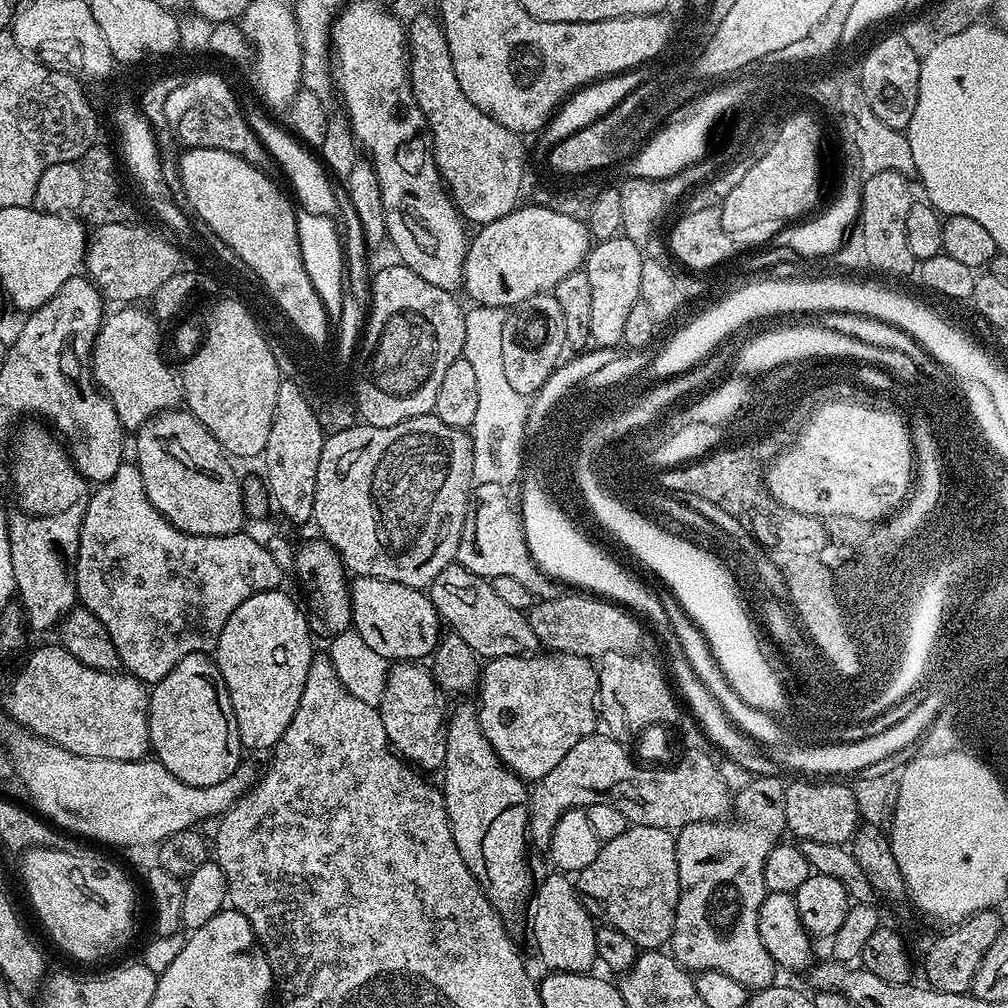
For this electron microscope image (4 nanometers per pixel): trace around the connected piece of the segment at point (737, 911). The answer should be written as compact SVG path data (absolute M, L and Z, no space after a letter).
M760 776L752 780L734 796L734 816L723 820L690 822L675 833L676 853L678 854L678 878L680 897L674 918L674 930L670 941L670 954L683 968L693 973L721 972L734 982L742 982L749 990L773 987L772 980L778 975L776 963L766 954L762 938L758 935L758 910L766 895L764 886L764 867L766 854L785 835L784 790L785 781L776 776Z

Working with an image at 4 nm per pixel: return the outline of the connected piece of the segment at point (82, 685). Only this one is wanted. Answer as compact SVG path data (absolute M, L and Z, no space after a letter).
M52 642L45 648L36 648L24 660L24 665L16 672L8 697L2 704L3 711L17 720L27 732L41 736L70 754L99 760L142 760L149 755L150 730L148 729L148 698L150 692L144 681L123 670L107 672L82 666L74 654L70 654L59 643Z

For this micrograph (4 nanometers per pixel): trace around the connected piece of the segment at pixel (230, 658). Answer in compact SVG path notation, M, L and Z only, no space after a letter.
M284 590L254 594L230 614L230 618L222 626L222 634L218 638L218 646L214 659L222 678L226 682L226 690L230 694L230 706L234 706L234 718L238 722L238 738L241 749L260 752L275 748L276 743L286 734L286 726L290 726L290 718L294 718L294 710L298 710L298 702L302 702L302 686L306 686L306 673L314 655L312 649L314 632L310 620L304 612L284 593Z

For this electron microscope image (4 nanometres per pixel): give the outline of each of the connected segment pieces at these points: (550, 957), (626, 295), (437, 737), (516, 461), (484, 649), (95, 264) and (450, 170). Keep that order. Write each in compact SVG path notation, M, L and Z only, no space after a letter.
M555 874L548 876L544 881L535 885L530 897L530 912L532 908L532 940L536 943L536 952L540 960L545 964L545 969L553 972L583 972L585 974L593 971L592 963L597 963L596 954L596 930L597 921L584 908L584 901L580 899L580 893L576 885L567 875Z
M626 235L612 236L591 245L586 271L590 278L590 340L597 349L606 350L623 338L626 316L641 301L642 262L646 258L641 245Z
M397 661L389 667L383 696L378 705L387 740L405 761L423 771L437 771L445 762L446 701L445 692L425 665L415 661Z
M474 306L465 311L465 341L462 358L470 363L477 378L478 405L470 429L474 450L473 481L485 485L493 483L505 488L521 477L528 440L527 397L518 394L507 381L502 357L502 331L507 311L503 308Z
M453 562L446 566L446 570L442 570L442 574L438 574L438 578L434 578L426 591L441 621L485 661L527 656L541 647L540 639L531 629L529 617L510 606L505 599L498 598L491 579L474 574Z
M133 222L131 224L101 224L99 226L93 227L91 229L90 235L86 240L86 251L84 254L84 263L82 265L83 271L86 273L92 284L98 289L101 296L104 297L105 301L112 302L112 300L117 300L115 303L120 306L132 306L137 302L148 302L151 301L152 296L158 290L158 286L162 286L162 282L166 282L169 278L174 278L176 272L181 271L182 268L182 252L181 249L175 248L170 241L164 236L159 236L152 228L143 228L140 222Z
M420 10L415 14L417 16L406 24L408 78L412 82L412 96L428 123L432 156L440 171L440 179L448 189L448 194L461 217L469 225L483 226L490 222L498 222L498 218L506 218L506 214L510 214L521 203L520 187L524 184L524 144L520 140L523 139L517 133L506 130L502 122L494 122L490 114L482 114L482 110L478 110L478 106L474 106L474 102L470 102L466 94L462 94L462 86L458 86L458 74L454 74L450 46L446 42L446 34L439 19L428 10Z

